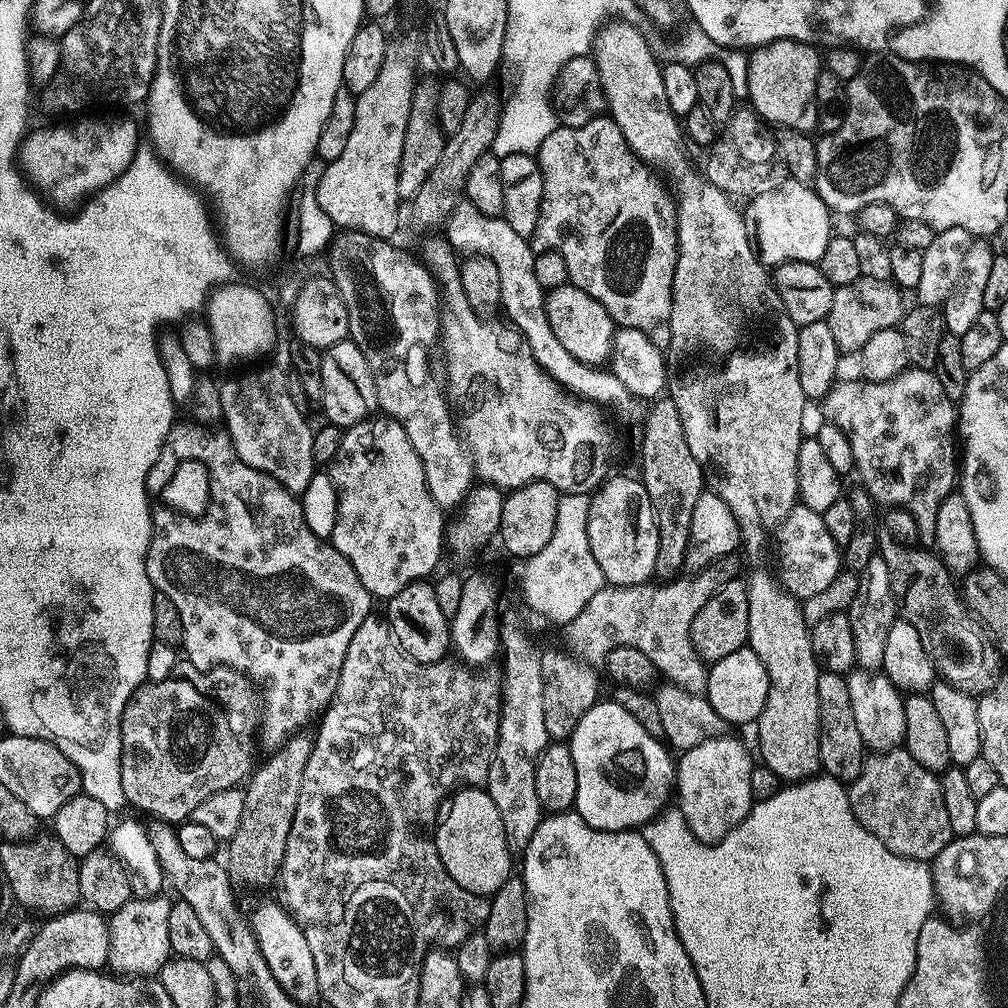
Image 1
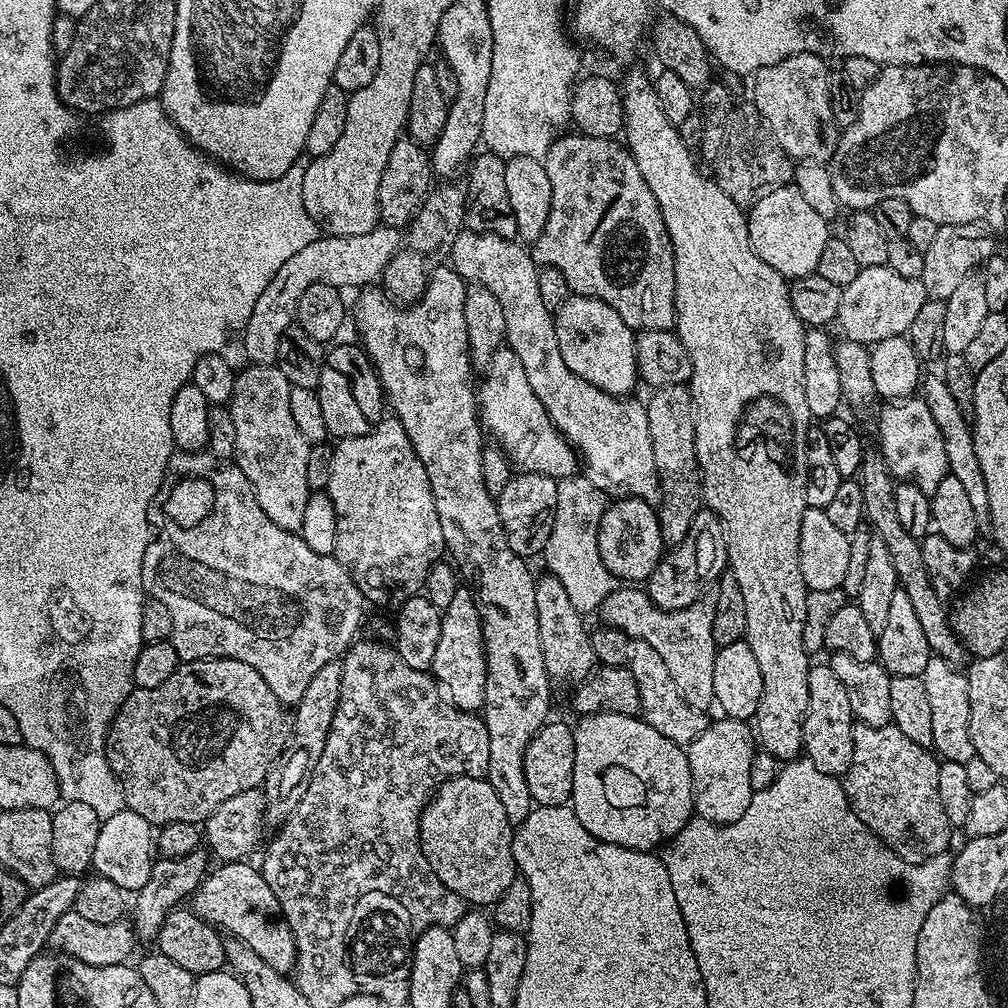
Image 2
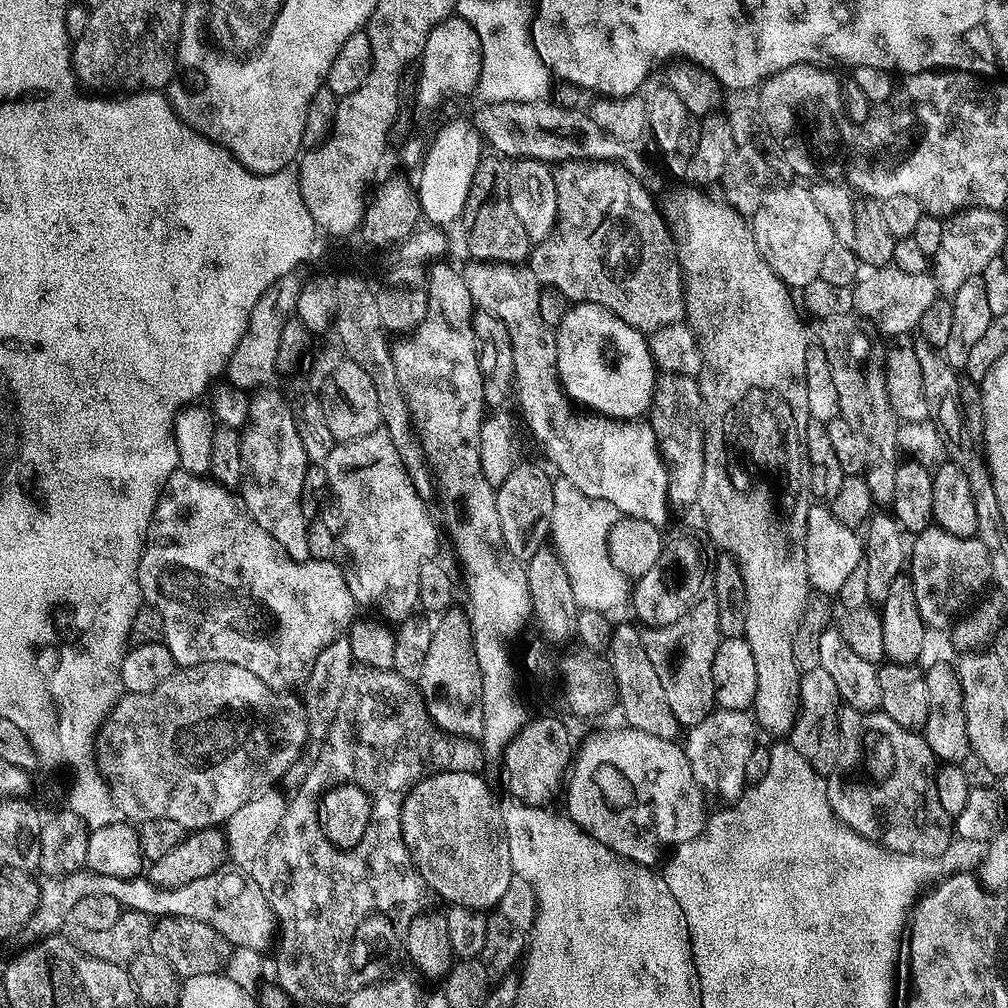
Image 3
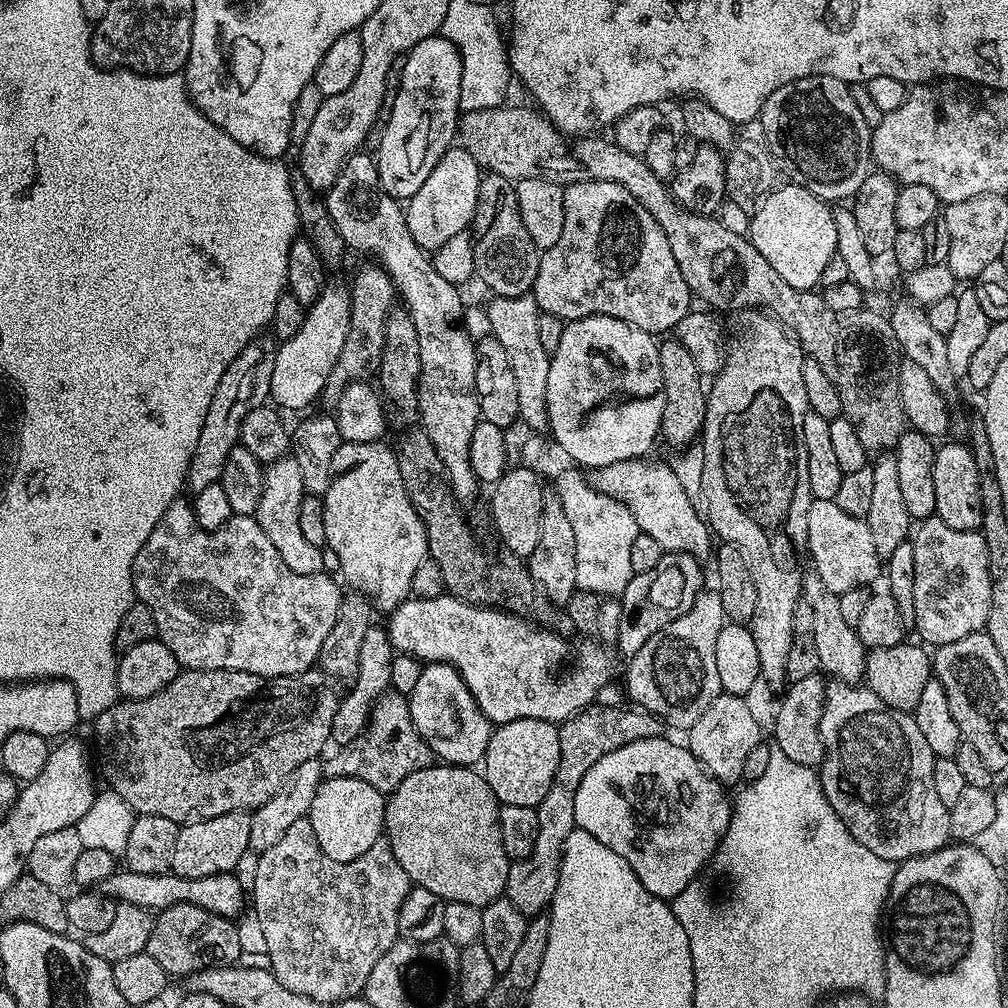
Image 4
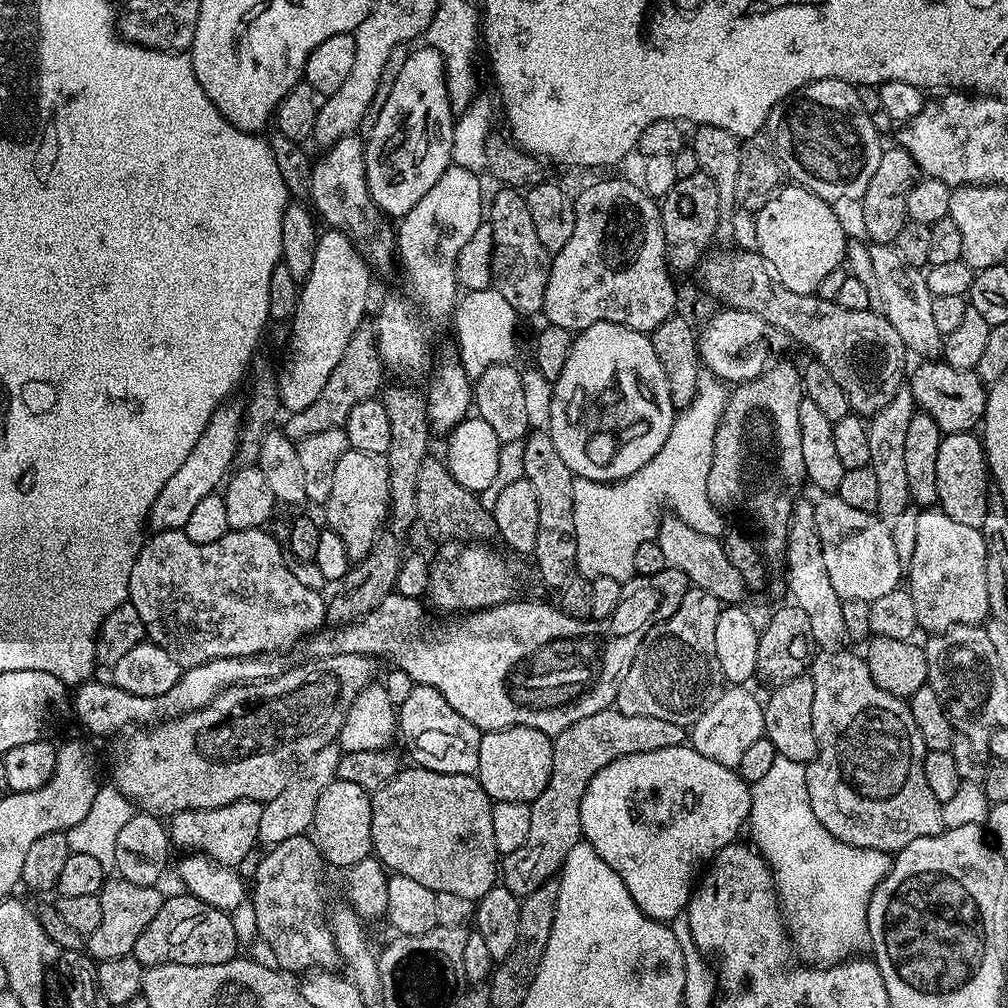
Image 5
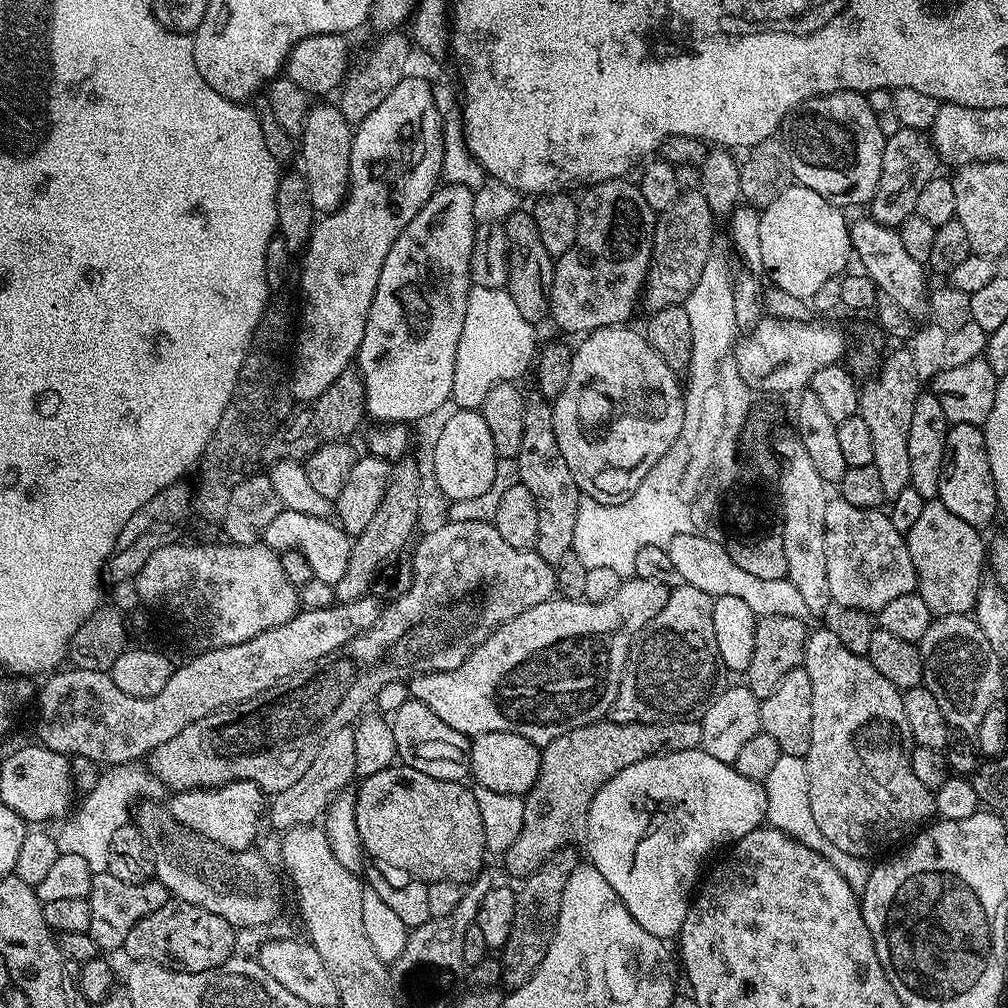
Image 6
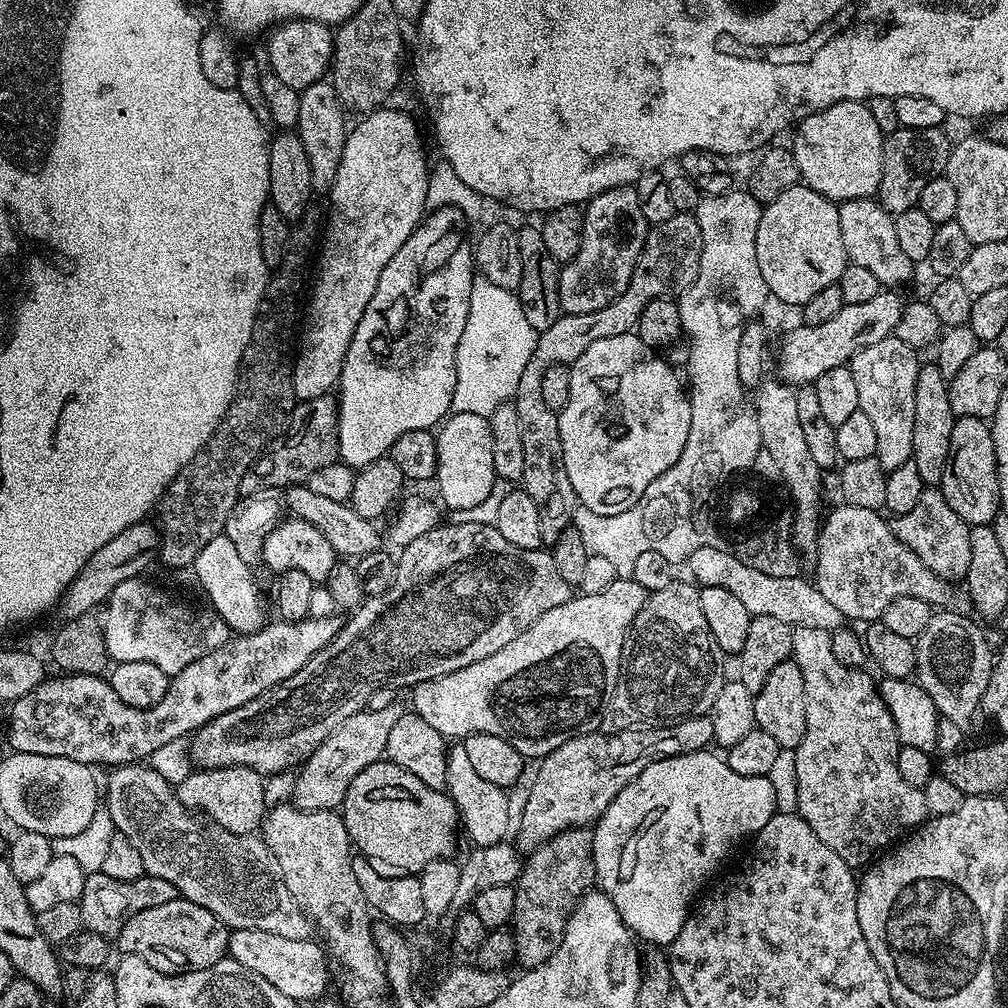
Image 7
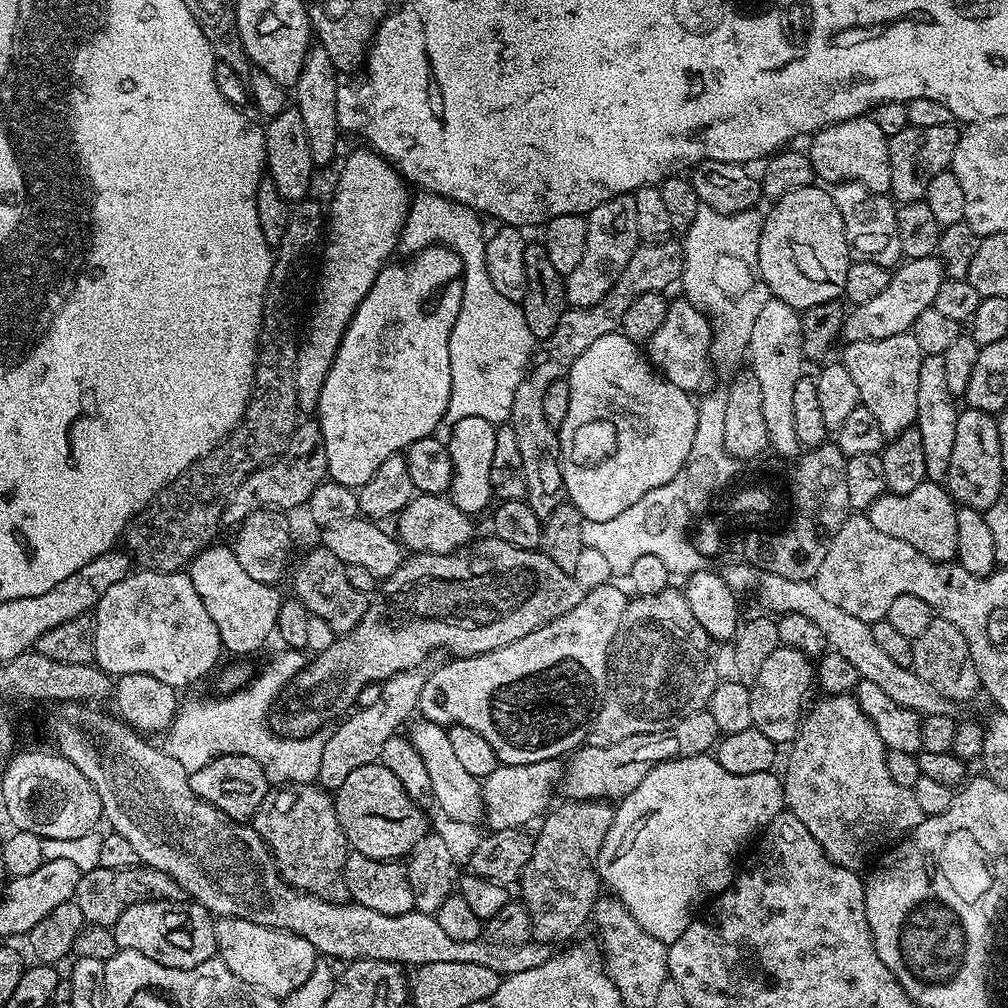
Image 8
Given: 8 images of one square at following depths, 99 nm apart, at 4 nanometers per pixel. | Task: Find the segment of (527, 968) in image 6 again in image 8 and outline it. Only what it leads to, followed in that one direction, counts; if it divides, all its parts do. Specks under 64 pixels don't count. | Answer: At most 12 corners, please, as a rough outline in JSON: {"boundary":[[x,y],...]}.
{"boundary":[[565,799],[518,881],[532,935],[567,945],[602,895],[596,859],[616,813]]}

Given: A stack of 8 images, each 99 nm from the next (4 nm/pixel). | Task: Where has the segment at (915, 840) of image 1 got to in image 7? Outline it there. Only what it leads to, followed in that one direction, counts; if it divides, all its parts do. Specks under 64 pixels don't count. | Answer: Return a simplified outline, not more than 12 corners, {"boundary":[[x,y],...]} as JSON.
{"boundary":[[832,633],[806,682],[796,812],[854,870],[929,819],[894,718]]}

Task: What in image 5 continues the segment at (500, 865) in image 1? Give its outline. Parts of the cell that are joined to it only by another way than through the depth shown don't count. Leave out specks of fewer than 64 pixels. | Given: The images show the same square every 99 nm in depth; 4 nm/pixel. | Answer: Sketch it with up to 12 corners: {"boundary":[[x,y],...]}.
{"boundary":[[404,766],[371,793],[372,852],[431,892],[498,884],[475,775]]}

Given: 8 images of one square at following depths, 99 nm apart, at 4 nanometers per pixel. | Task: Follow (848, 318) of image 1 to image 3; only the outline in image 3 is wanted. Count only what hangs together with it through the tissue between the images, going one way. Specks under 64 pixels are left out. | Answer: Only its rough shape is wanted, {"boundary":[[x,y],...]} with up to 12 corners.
{"boundary":[[885,266],[854,288],[855,311],[885,337],[919,325],[936,277]]}

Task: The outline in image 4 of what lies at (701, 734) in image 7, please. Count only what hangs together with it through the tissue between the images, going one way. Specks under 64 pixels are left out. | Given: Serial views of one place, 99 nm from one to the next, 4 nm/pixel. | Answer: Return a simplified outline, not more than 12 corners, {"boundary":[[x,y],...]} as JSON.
{"boundary":[[593,703],[559,725],[560,757],[534,809],[536,845],[504,896],[529,918],[551,905],[562,837],[586,770],[664,736],[652,712]]}

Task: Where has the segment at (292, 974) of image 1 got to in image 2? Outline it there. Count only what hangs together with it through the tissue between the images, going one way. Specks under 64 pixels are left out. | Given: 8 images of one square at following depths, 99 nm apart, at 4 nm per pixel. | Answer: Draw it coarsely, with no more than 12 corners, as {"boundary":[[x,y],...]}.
{"boundary":[[209,871],[191,911],[250,946],[275,972],[296,939],[263,871]]}

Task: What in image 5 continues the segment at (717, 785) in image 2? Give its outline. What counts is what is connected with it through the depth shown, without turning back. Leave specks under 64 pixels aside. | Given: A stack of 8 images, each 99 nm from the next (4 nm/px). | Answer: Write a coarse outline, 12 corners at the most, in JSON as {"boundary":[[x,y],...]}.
{"boundary":[[728,686],[690,728],[690,746],[739,769],[764,735],[764,704]]}

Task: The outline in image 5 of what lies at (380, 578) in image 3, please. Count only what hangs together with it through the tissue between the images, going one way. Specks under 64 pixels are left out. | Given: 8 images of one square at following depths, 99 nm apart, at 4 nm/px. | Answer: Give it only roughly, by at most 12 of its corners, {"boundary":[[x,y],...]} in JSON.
{"boundary":[[349,450],[326,503],[352,562],[388,519],[387,455]]}

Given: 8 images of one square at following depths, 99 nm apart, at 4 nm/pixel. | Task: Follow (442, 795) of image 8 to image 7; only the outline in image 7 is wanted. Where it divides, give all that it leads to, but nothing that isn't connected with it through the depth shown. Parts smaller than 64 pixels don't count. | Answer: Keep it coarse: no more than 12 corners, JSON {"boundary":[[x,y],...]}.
{"boundary":[[449,747],[444,782],[475,847],[508,832],[508,795]]}

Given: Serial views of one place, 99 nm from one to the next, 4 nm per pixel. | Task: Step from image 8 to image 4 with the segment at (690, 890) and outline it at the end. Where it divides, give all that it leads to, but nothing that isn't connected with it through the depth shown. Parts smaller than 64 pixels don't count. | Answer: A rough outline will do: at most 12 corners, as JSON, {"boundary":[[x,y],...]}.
{"boundary":[[655,736],[598,758],[575,827],[670,902],[730,826],[725,785]]}

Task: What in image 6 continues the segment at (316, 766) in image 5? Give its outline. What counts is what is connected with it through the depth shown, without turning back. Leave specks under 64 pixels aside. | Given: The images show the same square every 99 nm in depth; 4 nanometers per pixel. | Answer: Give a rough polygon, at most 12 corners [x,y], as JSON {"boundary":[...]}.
{"boundary":[[351,727],[334,730],[294,786],[274,827],[316,824],[356,776]]}

